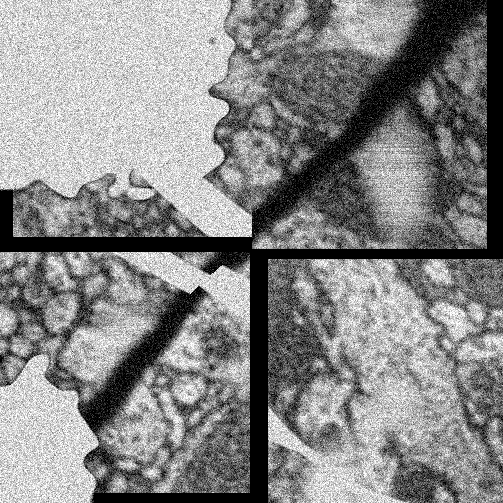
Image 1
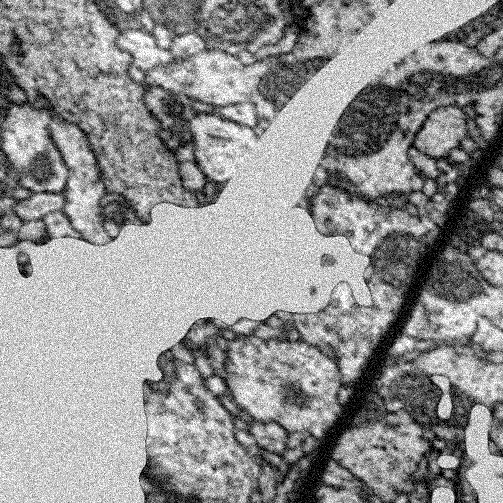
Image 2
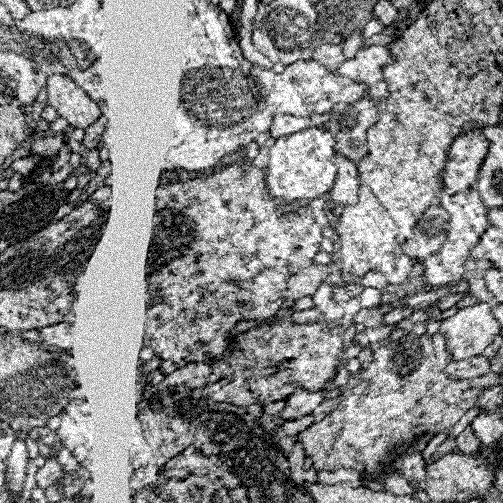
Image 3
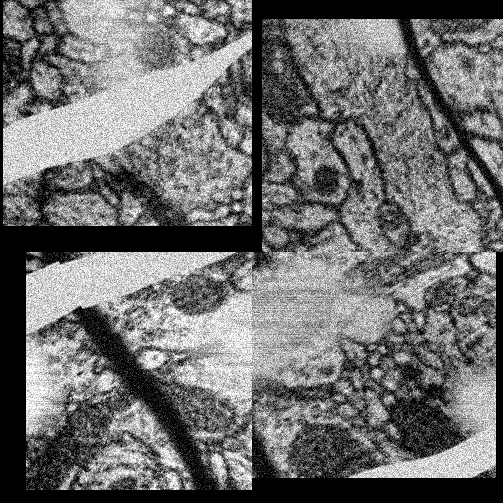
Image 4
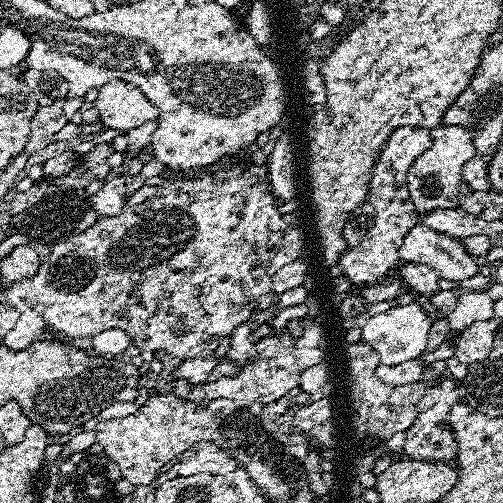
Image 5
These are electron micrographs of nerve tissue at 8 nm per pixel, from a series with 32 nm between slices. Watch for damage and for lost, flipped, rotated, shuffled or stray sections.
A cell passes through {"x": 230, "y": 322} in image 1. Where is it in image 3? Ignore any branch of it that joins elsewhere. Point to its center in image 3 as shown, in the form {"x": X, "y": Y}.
{"x": 276, "y": 359}

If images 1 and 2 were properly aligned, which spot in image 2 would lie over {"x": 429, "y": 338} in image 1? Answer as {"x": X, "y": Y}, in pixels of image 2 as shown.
{"x": 117, "y": 66}

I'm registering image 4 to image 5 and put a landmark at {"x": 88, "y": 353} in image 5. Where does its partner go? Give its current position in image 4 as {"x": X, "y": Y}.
{"x": 174, "y": 369}

